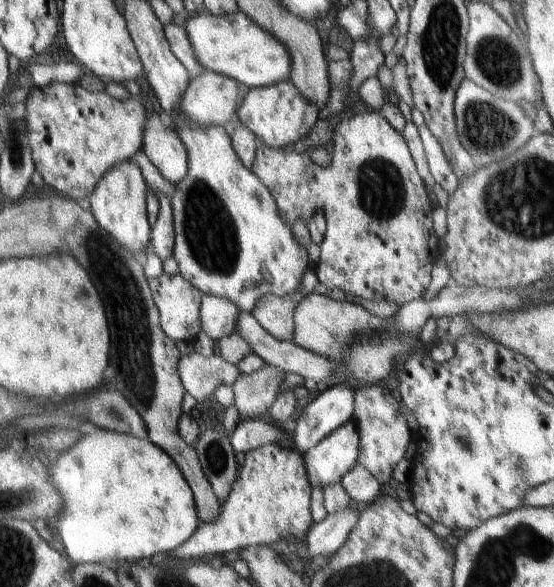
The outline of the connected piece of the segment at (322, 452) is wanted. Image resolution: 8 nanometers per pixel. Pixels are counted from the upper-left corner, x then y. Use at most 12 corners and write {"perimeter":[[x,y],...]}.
{"perimeter":[[351,419],[302,455],[309,485],[325,489],[354,469]]}

